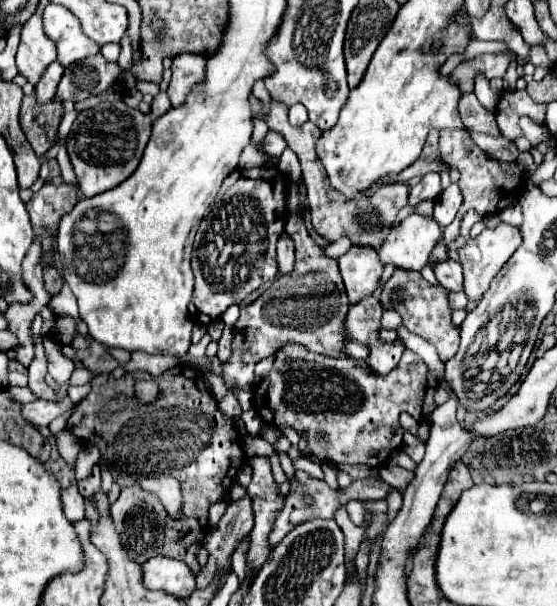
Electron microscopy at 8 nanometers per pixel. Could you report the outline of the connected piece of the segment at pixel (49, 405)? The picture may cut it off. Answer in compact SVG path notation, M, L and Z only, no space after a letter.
M66 396L60 402L50 402L50 400L38 400L32 404L26 404L22 414L28 422L34 426L48 426L54 418L66 414L72 408L71 400Z

